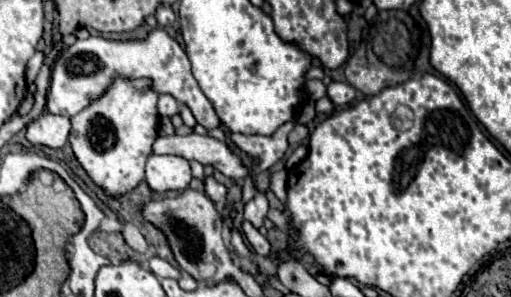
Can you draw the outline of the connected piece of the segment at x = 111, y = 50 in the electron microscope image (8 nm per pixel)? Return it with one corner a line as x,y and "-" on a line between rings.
154,29
144,39
132,39
132,41
110,41
104,37
88,37
88,39
76,39
70,47
64,47
62,53
56,57
52,65
50,75
50,89
46,95
46,109
50,113
58,113
64,117
74,117
78,111
88,107
94,99
98,99
108,85
114,81
114,75
122,77
150,77
152,89
156,93
170,93
176,101
186,103
196,121
204,125
206,129
214,129
220,125
220,119
208,101
208,97
200,91
192,71
190,61
184,53
184,49
178,45
176,39
172,39
166,31

